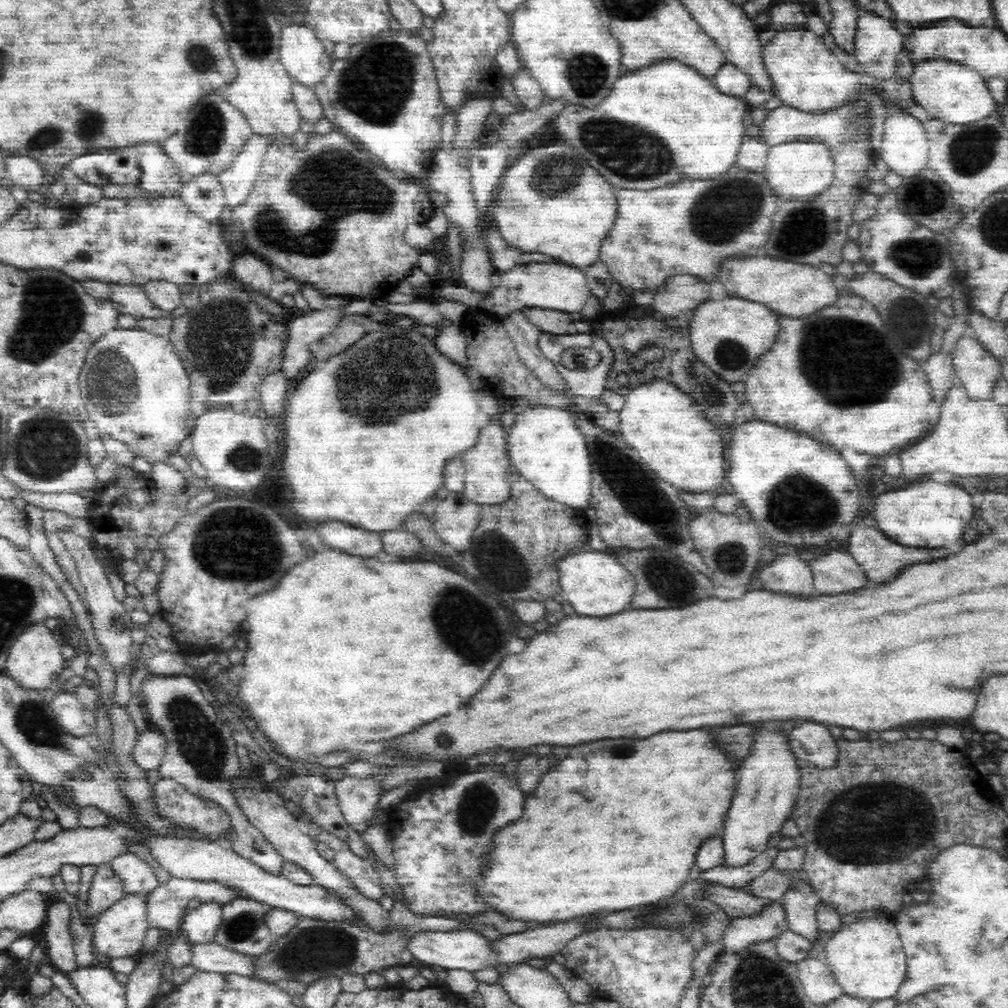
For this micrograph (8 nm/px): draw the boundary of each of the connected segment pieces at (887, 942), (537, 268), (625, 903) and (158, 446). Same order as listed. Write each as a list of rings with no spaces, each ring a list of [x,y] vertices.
[[[874,914],[860,916],[853,923],[839,928],[836,933],[826,939],[822,949],[826,966],[832,971],[832,976],[842,989],[842,994],[864,1000],[870,1005],[875,1004],[877,1000],[896,997],[901,984],[907,977],[906,951],[898,938],[896,927],[890,921],[886,921],[886,917],[874,917]]]
[[[561,262],[516,263],[509,271],[499,273],[500,285],[493,287],[490,302],[483,308],[490,313],[506,317],[520,306],[540,307],[566,314],[580,312],[593,294],[587,285],[585,270]]]
[[[703,727],[700,730],[686,730],[686,732],[660,732],[646,740],[602,740],[600,744],[584,744],[572,748],[572,756],[566,758],[560,770],[552,770],[542,776],[534,796],[528,796],[524,802],[524,814],[520,820],[510,824],[504,832],[496,836],[496,852],[494,852],[494,868],[489,872],[487,881],[481,891],[498,910],[503,910],[516,918],[572,918],[578,914],[588,914],[598,911],[622,911],[632,906],[640,906],[646,902],[654,902],[660,898],[670,896],[687,880],[690,869],[695,866],[699,848],[714,837],[725,834],[727,816],[732,806],[736,782],[738,782],[740,760],[732,756],[716,738],[717,728]]]
[[[118,327],[107,331],[90,346],[81,372],[81,395],[87,408],[87,416],[96,424],[99,436],[122,440],[135,456],[150,463],[168,462],[170,455],[176,453],[188,434],[186,416],[192,411],[188,375],[172,343],[163,336],[145,330]]]

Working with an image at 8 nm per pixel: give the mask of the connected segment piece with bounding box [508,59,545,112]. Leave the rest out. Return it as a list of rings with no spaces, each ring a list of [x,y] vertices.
[[[521,59],[519,62],[520,67],[516,68],[512,74],[508,74],[508,79],[510,79],[515,95],[530,112],[540,107],[545,99],[534,75],[523,65]]]

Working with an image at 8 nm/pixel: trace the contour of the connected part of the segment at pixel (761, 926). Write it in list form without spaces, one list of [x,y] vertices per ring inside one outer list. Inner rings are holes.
[[[776,903],[753,919],[729,919],[724,930],[727,940],[726,949],[742,948],[750,940],[777,936],[786,929],[786,920],[782,907],[780,907],[779,903]]]

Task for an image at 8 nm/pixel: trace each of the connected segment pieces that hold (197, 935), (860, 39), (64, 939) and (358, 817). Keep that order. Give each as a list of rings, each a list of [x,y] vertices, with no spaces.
[[[217,898],[199,900],[196,908],[189,910],[181,918],[181,926],[192,940],[206,941],[210,934],[216,930],[224,914],[224,902]]]
[[[866,13],[856,19],[855,47],[857,60],[865,73],[889,78],[894,68],[894,56],[900,48],[900,33],[890,21]]]
[[[57,900],[49,908],[48,921],[44,930],[47,959],[64,974],[80,968],[68,930],[69,913],[67,903]]]
[[[349,777],[336,781],[336,785],[339,807],[346,827],[360,838],[372,826],[370,819],[373,809],[384,790],[370,778]]]

